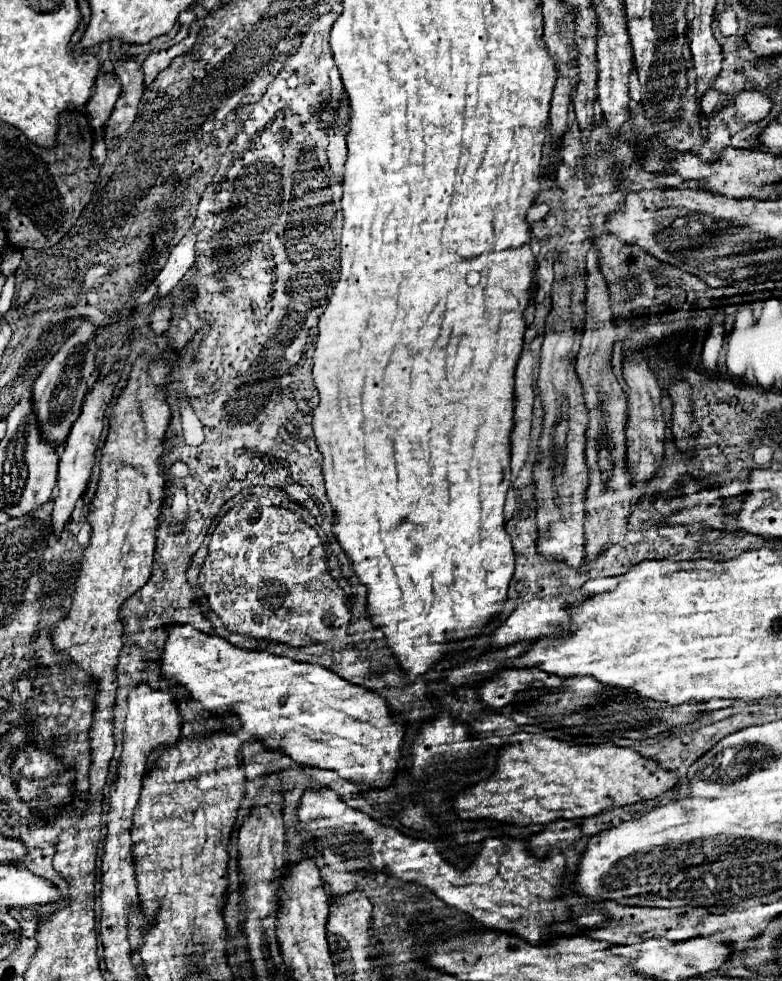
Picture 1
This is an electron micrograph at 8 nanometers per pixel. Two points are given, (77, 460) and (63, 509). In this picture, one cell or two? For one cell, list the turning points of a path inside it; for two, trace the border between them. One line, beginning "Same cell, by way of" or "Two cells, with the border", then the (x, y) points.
Same cell, by way of (71, 501)

